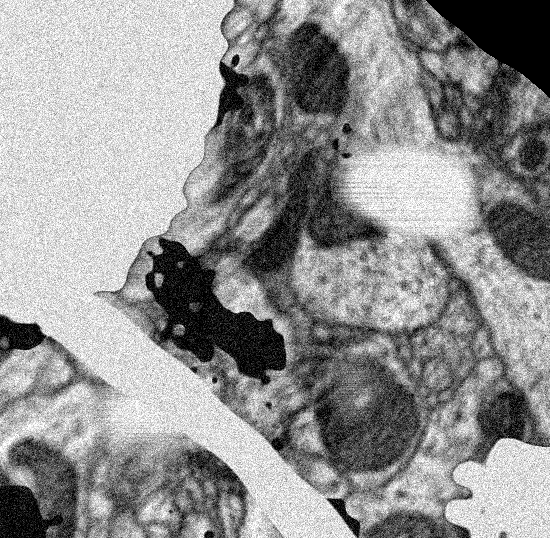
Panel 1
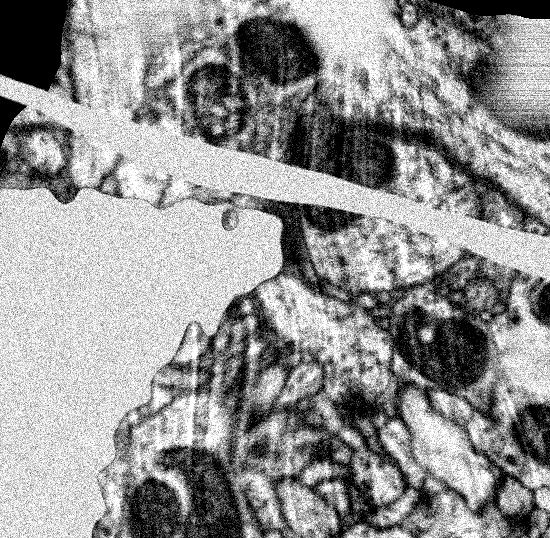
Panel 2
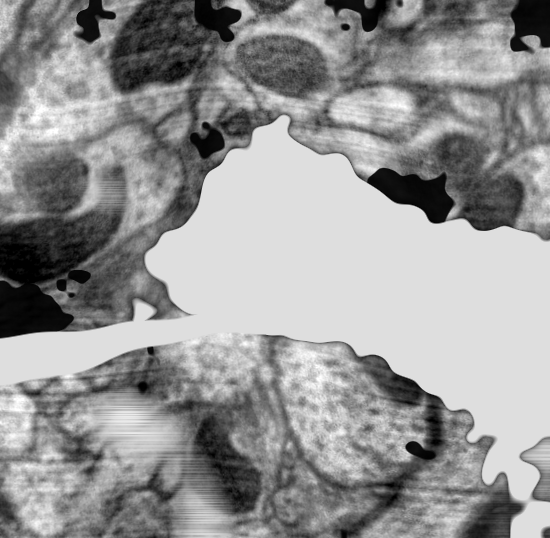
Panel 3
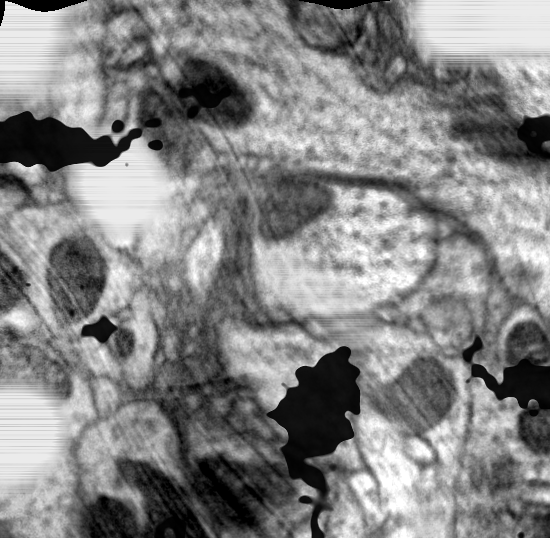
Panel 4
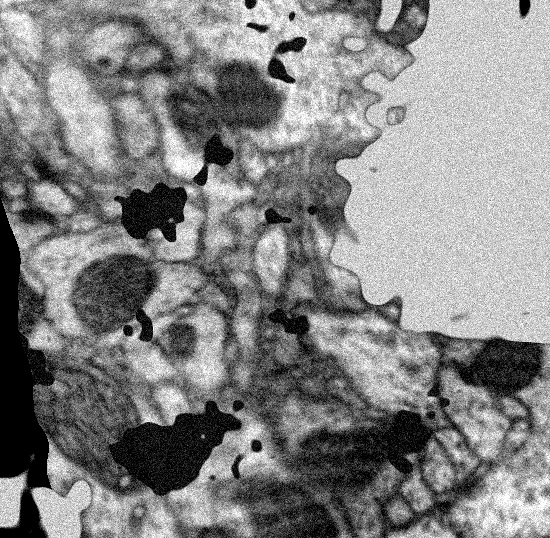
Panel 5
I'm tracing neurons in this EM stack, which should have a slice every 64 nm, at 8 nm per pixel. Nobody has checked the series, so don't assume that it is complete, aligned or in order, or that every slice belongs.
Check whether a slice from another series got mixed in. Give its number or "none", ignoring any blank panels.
none

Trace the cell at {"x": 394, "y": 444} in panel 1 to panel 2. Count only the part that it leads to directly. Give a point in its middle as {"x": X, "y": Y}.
{"x": 435, "y": 343}

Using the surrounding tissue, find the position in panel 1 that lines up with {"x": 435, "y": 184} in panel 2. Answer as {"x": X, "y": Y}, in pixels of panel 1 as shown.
{"x": 417, "y": 263}

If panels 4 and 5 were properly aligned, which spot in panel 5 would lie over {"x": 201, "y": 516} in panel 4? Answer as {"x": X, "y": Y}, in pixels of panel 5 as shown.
{"x": 318, "y": 492}

